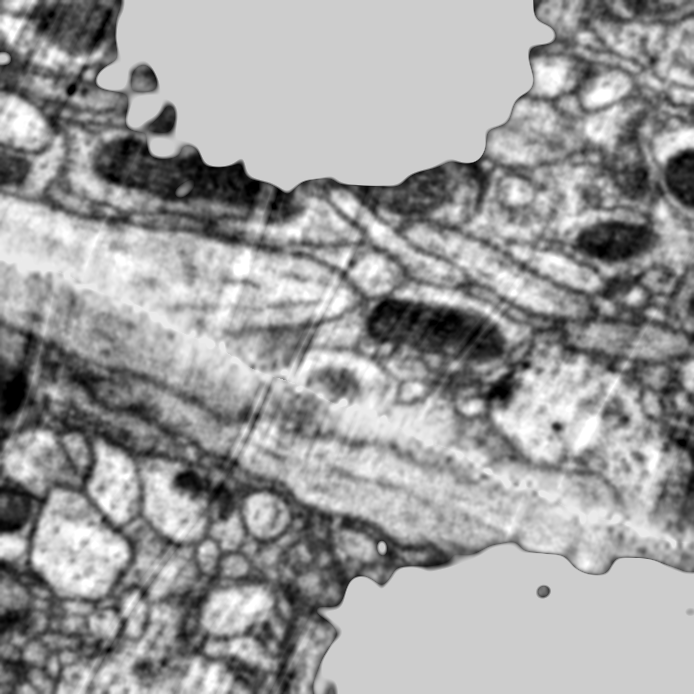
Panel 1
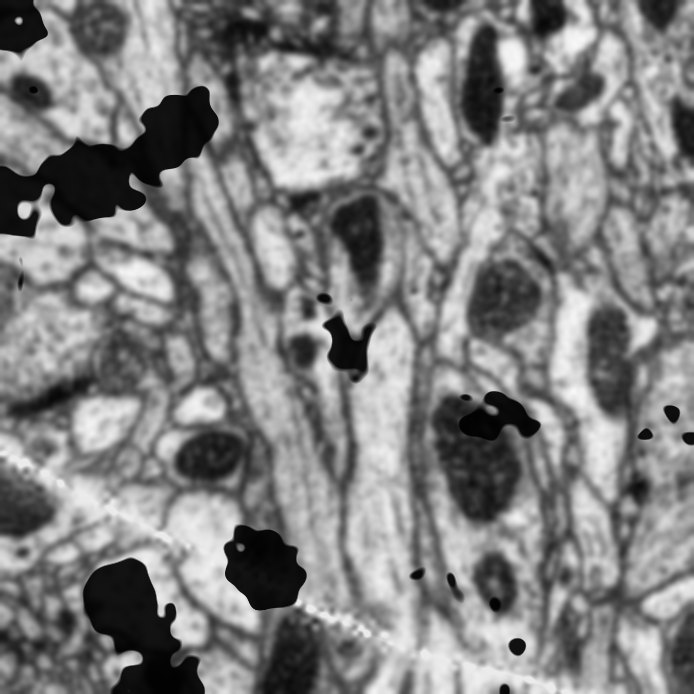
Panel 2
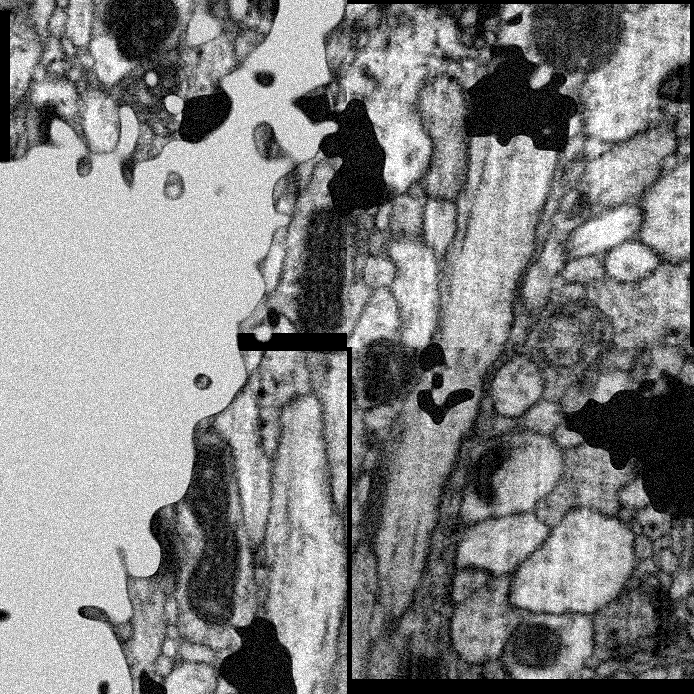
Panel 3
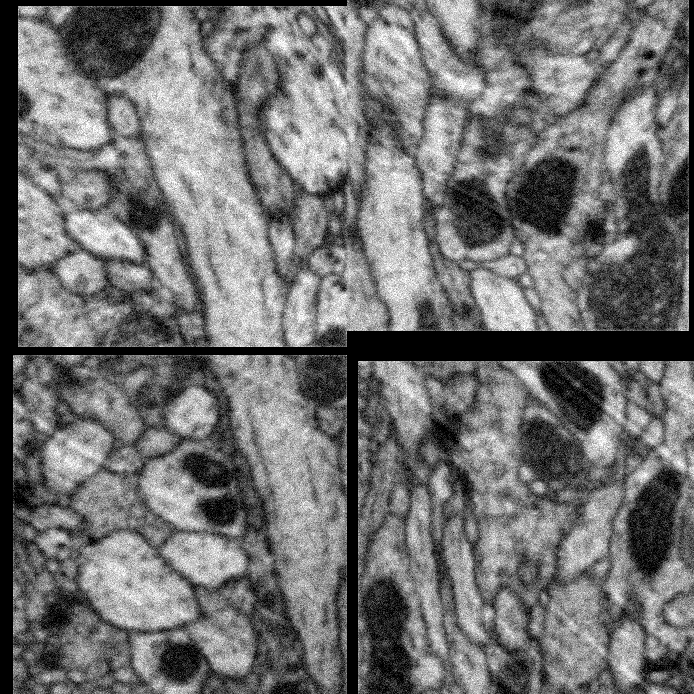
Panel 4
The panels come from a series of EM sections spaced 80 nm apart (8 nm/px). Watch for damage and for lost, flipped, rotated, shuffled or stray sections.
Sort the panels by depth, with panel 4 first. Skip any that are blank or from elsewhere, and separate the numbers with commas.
4, 3, 1, 2

